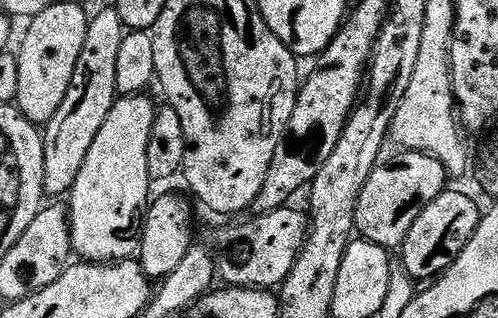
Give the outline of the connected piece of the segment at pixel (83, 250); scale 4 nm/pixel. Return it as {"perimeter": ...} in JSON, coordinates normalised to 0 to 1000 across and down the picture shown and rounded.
{"perimeter":[[[241,299],[229,336],[221,336],[221,362],[213,362],[213,387],[205,387],[205,412],[197,412],[189,434],[189,453],[173,487],[173,513],[165,513],[165,538],[157,538],[157,563],[149,563],[149,588],[133,619],[145,777],[155,811],[177,827],[231,827],[279,799],[277,698],[301,642],[293,462],[301,450],[301,409],[309,403],[315,340],[315,321],[305,321],[297,299]]]}

